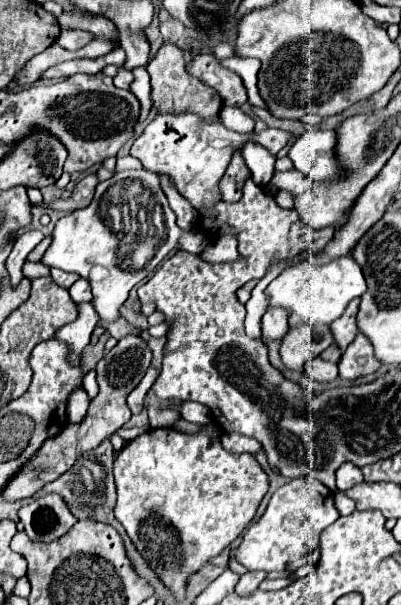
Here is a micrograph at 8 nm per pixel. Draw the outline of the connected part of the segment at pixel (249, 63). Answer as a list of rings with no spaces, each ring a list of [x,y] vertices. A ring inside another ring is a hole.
[[[233,56],[233,58],[227,58],[227,60],[221,60],[221,64],[243,78],[243,84],[245,84],[247,96],[249,96],[249,104],[253,104],[257,108],[267,108],[263,98],[259,96],[259,90],[257,90],[257,72],[259,72],[259,66],[261,66],[261,62],[257,58]]]

